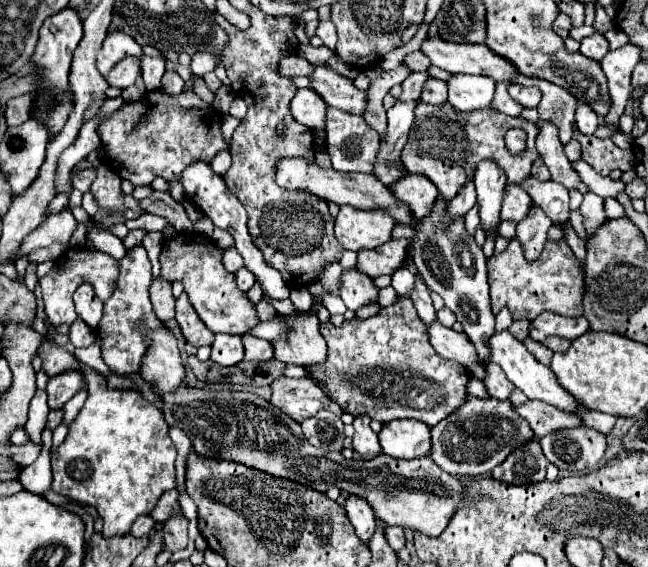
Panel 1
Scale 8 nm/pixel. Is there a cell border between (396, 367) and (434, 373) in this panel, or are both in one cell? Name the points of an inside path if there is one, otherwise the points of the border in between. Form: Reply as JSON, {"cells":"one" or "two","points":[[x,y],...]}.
{"cells":"one","points":[[416,363]]}

